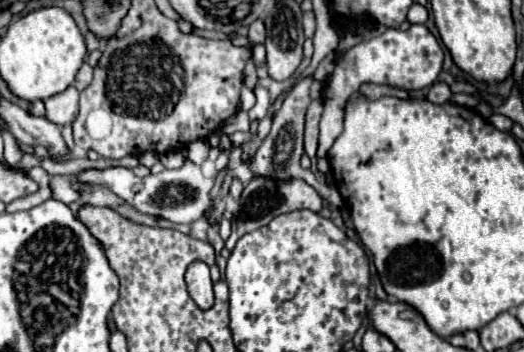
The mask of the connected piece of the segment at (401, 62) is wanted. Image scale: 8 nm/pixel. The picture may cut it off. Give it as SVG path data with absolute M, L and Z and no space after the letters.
M411 25L407 31L399 29L387 29L383 35L373 37L369 41L361 41L353 45L349 51L337 57L335 69L325 85L323 93L323 117L319 123L319 153L317 157L325 157L327 151L333 147L335 139L341 135L343 129L343 117L347 101L353 93L359 91L363 83L375 83L375 85L391 85L405 91L417 91L423 87L429 87L437 81L443 65L443 51L437 43L437 39L429 33L425 25Z

